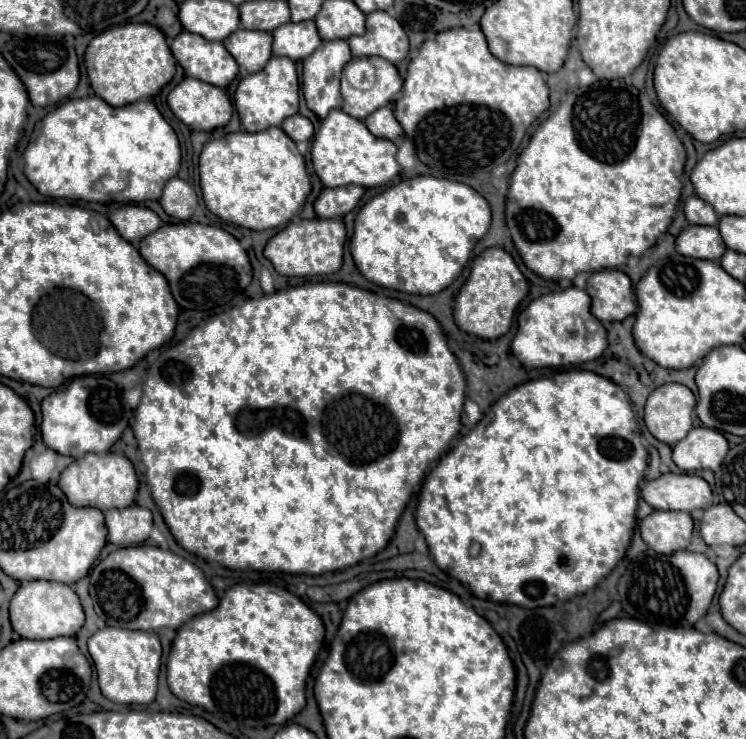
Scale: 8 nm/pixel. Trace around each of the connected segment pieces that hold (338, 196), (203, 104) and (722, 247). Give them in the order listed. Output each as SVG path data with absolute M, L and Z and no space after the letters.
M350 184L340 188L324 188L314 202L314 212L318 218L342 218L354 210L364 194L362 186Z
M184 78L170 94L168 108L192 130L216 130L230 122L232 104L224 90L196 78Z
M686 226L676 238L676 252L718 262L726 252L726 244L716 226Z

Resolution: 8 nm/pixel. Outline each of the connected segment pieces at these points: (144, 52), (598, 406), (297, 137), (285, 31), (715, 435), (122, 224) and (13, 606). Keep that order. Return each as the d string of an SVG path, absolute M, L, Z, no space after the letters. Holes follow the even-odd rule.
M122 24L94 36L84 54L90 86L110 106L126 106L142 98L152 98L164 88L174 72L176 60L164 34L152 24Z
M574 368L561 369L550 378L530 380L512 388L494 406L490 406L490 410L484 414L484 418L476 424L476 428L470 434L460 438L460 442L444 458L440 458L440 462L432 468L430 476L426 476L426 482L422 486L420 502L416 508L416 526L424 534L436 566L444 570L448 576L466 584L476 598L502 604L516 604L522 608L552 606L558 600L570 600L594 588L598 580L606 578L610 570L620 562L632 540L638 508L638 482L642 480L646 466L648 452L640 444L640 430L624 390L612 380L598 376L594 372ZM472 544L478 544L480 550L472 552Z
M296 114L296 116L290 116L282 122L282 130L294 140L294 142L304 142L304 140L310 140L314 136L314 126L308 118Z
M312 20L306 22L286 22L278 26L274 32L274 46L272 52L276 56L286 56L290 60L304 60L310 56L320 44L322 38L318 36L316 24Z
M692 428L686 438L682 438L672 448L672 460L682 472L694 470L718 470L728 452L726 438L712 428Z
M134 204L116 208L108 218L112 226L120 230L120 236L132 244L138 244L144 236L160 228L160 218L152 210Z
M34 580L34 582L22 582L18 586L18 592L10 600L10 622L14 632L30 640L76 636L76 632L84 624L84 610L80 606L78 594L68 584Z

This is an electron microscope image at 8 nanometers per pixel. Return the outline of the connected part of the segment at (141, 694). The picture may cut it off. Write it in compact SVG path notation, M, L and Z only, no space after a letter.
M102 628L88 640L88 652L94 660L102 696L118 704L150 704L156 696L162 646L154 632Z

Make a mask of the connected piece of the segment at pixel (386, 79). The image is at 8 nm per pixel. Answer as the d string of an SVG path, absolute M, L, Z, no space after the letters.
M372 56L370 62L376 68L376 84L370 90L354 88L342 76L342 98L344 98L342 110L358 120L364 120L374 110L390 104L402 88L402 78L392 62L378 56Z

